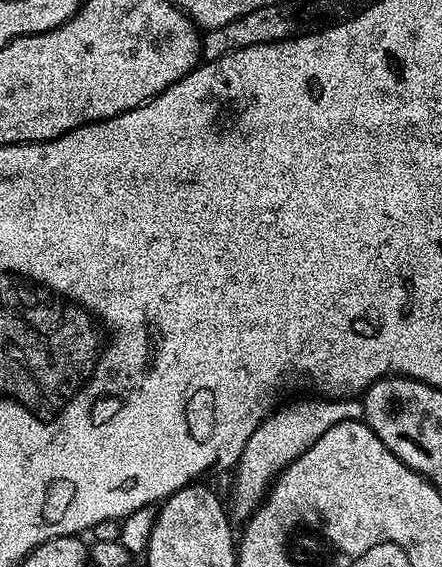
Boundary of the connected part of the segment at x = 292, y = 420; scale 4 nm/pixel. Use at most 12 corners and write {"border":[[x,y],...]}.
{"border":[[356,397],[273,410],[234,468],[233,520],[326,429],[363,420]]}

